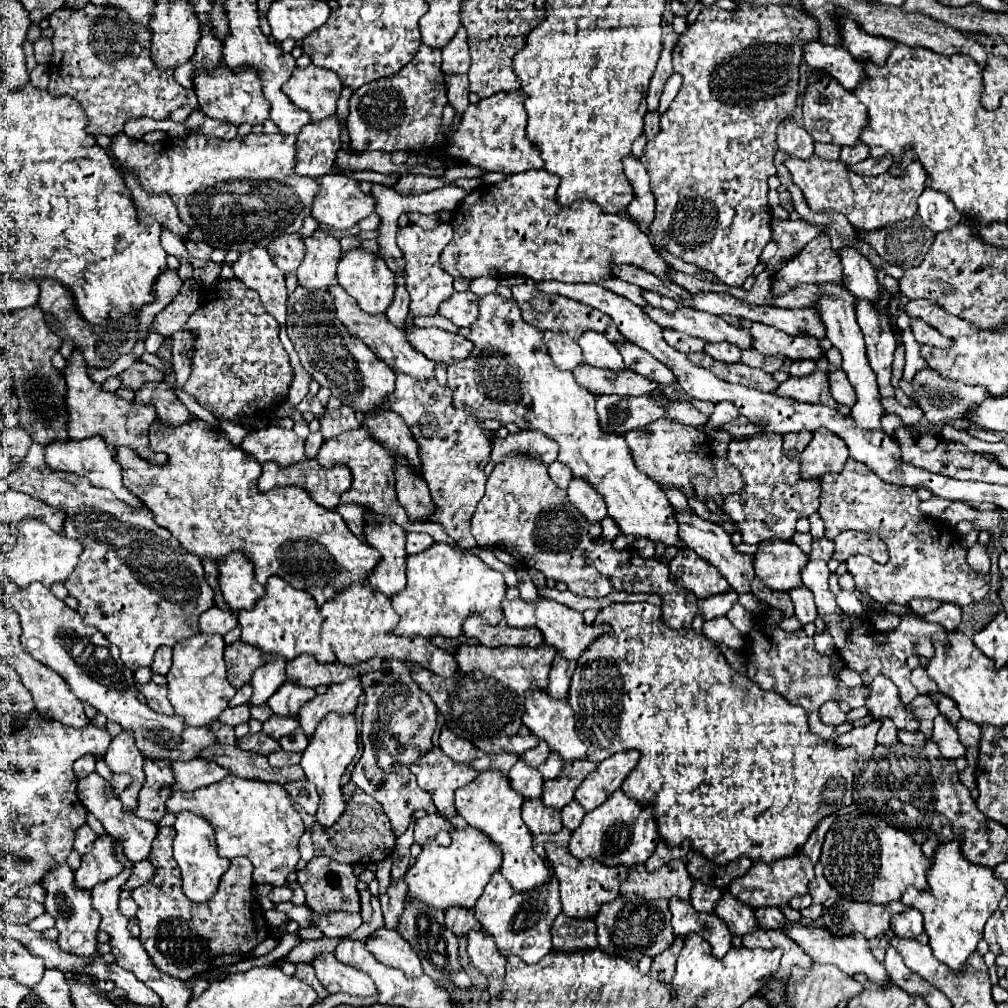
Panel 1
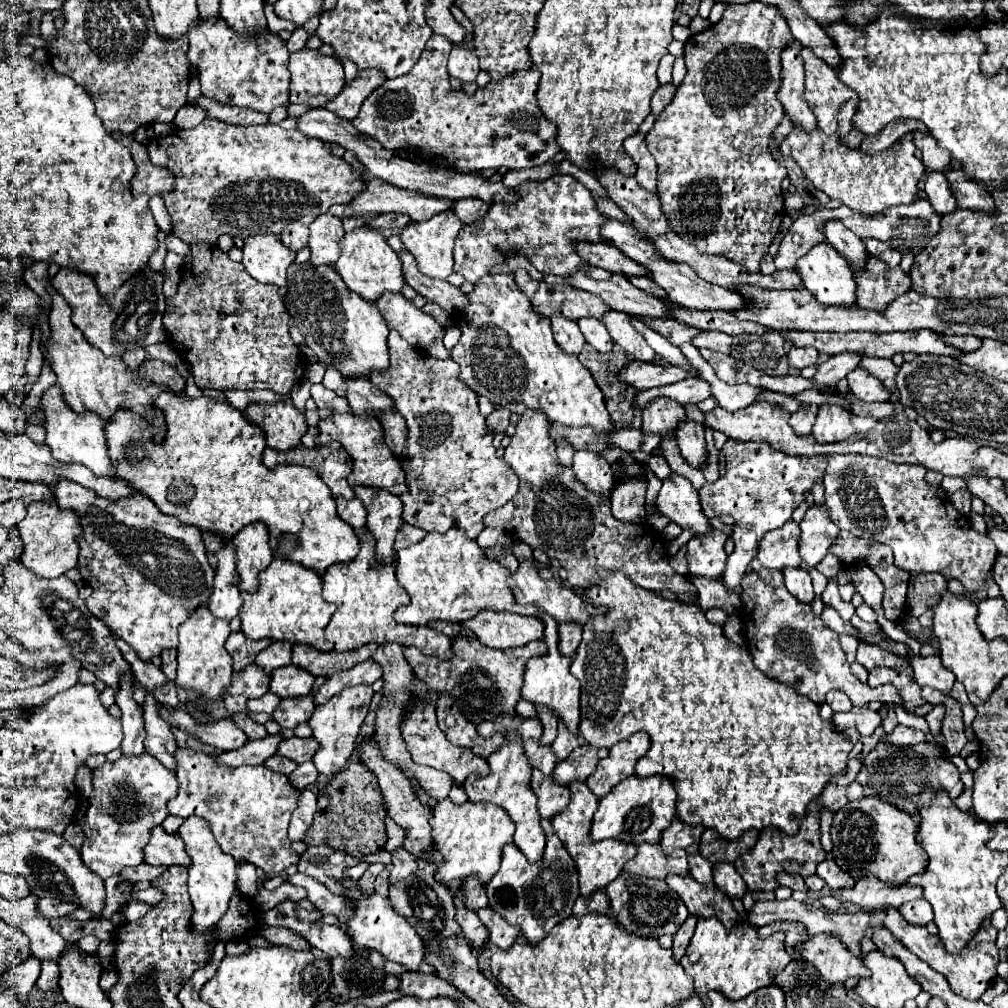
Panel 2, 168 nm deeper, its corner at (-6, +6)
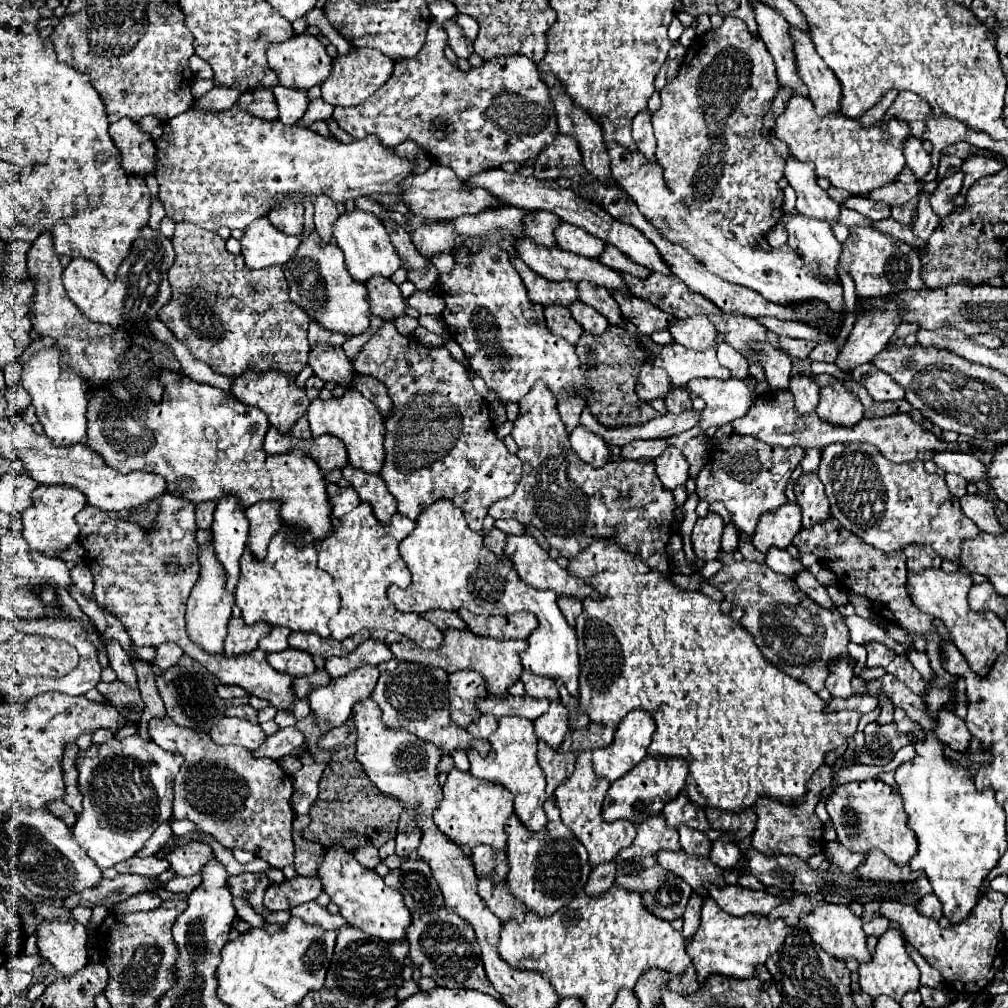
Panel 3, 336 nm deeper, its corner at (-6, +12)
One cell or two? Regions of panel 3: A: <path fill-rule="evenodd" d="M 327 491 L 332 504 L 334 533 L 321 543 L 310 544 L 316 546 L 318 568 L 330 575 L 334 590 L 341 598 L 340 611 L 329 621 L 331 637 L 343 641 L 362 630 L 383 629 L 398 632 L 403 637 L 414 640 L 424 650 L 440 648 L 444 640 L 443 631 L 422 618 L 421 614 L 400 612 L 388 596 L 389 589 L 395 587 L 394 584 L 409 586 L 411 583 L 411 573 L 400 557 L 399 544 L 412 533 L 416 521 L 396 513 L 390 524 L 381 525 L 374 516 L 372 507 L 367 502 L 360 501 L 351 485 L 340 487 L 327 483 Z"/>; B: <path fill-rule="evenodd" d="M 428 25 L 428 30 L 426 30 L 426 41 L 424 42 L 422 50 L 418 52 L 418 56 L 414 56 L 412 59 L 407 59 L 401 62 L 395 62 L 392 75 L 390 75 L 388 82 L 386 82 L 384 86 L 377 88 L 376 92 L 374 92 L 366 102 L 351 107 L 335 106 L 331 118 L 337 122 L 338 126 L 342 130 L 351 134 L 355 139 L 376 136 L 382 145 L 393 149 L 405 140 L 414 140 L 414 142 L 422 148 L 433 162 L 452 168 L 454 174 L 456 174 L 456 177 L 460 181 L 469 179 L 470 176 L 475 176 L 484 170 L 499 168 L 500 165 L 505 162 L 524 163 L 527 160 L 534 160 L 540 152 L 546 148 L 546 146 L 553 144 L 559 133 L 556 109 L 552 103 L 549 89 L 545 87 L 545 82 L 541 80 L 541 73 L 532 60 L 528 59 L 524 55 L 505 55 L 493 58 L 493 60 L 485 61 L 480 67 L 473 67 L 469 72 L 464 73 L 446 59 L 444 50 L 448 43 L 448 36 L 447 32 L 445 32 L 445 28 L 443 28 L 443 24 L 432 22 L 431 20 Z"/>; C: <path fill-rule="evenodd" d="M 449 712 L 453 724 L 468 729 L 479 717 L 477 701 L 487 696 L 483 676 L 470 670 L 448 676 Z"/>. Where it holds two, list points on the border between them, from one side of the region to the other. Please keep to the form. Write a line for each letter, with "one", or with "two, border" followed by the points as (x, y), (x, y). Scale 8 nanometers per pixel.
A: two, border (361, 502), (346, 515), (334, 520)
B: one
C: one

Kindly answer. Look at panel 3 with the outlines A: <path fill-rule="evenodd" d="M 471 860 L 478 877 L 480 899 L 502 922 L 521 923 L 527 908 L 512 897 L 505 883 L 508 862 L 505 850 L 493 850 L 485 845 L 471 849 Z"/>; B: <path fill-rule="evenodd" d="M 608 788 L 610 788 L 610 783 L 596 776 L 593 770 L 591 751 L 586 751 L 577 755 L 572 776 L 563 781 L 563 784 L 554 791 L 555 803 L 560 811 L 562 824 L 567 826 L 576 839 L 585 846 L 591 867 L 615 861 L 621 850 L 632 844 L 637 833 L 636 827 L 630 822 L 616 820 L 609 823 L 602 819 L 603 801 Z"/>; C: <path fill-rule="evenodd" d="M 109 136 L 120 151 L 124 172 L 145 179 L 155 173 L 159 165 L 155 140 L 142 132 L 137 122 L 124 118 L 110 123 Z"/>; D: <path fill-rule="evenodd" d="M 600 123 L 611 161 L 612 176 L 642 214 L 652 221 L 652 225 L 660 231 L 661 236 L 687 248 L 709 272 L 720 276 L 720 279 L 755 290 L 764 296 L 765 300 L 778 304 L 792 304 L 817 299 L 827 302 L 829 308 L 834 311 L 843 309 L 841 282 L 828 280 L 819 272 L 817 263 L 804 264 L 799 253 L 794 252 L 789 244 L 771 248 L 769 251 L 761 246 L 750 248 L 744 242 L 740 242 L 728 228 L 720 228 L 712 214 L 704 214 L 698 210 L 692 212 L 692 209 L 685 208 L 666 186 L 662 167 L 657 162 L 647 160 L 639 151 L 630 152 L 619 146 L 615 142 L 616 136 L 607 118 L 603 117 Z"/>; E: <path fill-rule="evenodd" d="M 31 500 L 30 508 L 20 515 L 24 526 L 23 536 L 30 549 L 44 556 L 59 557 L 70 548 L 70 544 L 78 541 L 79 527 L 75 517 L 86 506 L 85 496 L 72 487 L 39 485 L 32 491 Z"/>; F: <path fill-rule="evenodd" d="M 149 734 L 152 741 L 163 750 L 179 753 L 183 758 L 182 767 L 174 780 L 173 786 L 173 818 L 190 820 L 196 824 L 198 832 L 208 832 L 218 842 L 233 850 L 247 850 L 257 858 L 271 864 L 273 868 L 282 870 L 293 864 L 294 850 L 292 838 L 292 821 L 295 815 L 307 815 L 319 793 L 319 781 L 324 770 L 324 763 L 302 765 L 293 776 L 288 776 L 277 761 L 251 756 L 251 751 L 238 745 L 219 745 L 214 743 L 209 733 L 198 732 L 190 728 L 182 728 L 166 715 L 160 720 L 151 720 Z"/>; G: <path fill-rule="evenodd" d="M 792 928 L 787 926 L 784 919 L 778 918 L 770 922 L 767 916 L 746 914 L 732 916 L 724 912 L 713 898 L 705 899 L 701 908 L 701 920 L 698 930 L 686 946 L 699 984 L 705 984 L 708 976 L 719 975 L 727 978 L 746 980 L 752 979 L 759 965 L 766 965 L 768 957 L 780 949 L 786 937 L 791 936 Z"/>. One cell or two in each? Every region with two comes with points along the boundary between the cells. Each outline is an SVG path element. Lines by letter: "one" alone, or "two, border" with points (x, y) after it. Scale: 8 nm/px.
A: two, border (478, 877), (488, 876), (496, 884), (502, 880), (504, 881)
B: one
C: one
D: one
E: one
F: two, border (291, 776), (293, 791), (290, 796), (290, 806), (295, 814)
G: one

